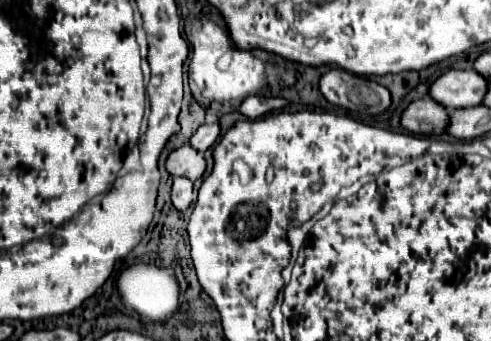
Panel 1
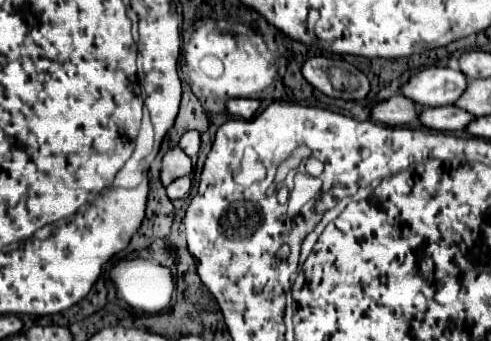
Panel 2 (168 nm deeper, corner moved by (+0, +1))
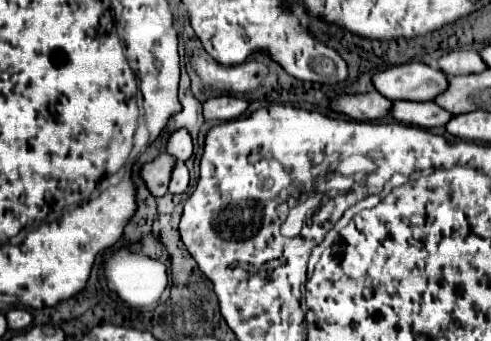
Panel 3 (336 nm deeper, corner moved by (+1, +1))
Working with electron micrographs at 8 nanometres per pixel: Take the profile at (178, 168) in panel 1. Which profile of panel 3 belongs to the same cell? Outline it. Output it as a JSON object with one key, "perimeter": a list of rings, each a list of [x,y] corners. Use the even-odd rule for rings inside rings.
{"perimeter":[[[161,153],[157,159],[141,167],[141,177],[153,197],[163,197],[167,193],[167,183],[171,179],[173,165],[175,165],[175,159],[167,153]]]}

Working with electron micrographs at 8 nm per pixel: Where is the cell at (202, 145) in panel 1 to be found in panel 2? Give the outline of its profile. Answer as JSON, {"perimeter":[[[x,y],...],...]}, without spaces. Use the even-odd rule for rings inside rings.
{"perimeter":[[[186,131],[180,139],[180,149],[190,157],[194,157],[200,151],[200,145],[202,145],[202,135],[198,131]]]}

